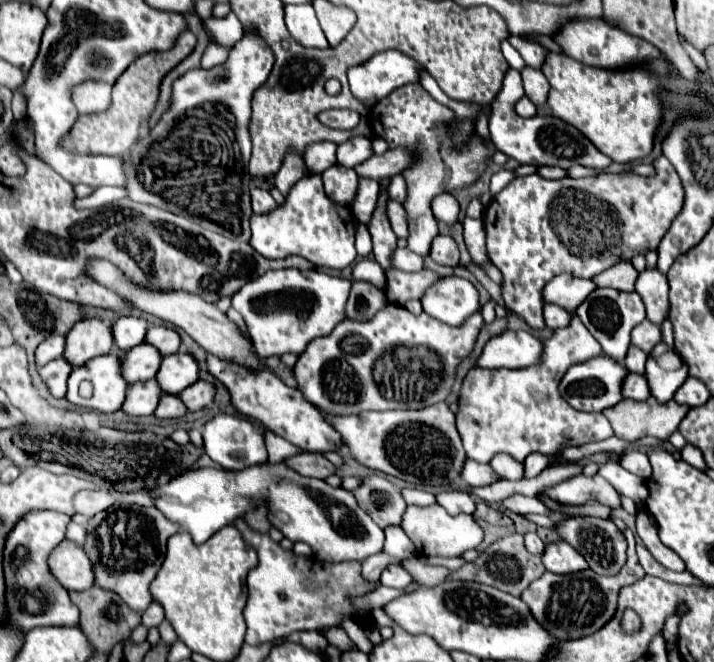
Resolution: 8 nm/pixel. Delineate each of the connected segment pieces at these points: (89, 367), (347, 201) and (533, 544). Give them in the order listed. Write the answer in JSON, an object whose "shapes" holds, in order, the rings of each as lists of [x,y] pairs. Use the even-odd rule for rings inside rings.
{"shapes":[[[[113,352],[75,368],[69,376],[65,398],[75,406],[105,414],[121,408],[125,388],[125,380],[119,372],[119,356]],[[83,384],[89,384],[87,392],[83,390]]],[[[335,164],[335,166],[327,168],[321,176],[323,176],[325,192],[329,198],[333,198],[333,202],[343,204],[343,206],[353,204],[353,200],[357,196],[357,188],[359,188],[359,176],[355,174],[353,168]]],[[[535,532],[525,534],[525,546],[527,546],[527,550],[529,550],[529,552],[533,552],[533,554],[537,554],[537,556],[541,556],[541,554],[543,554],[543,550],[545,550],[543,540],[541,540]]]]}

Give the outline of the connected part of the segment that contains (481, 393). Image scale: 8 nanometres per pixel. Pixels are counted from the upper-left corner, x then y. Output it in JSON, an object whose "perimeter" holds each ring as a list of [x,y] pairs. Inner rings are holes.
{"perimeter":[[[571,312],[571,322],[543,342],[545,352],[537,366],[525,370],[489,370],[471,368],[465,376],[457,412],[457,430],[463,438],[467,458],[487,464],[495,452],[507,452],[525,460],[531,452],[555,454],[561,446],[579,446],[613,436],[613,428],[603,414],[579,412],[565,404],[557,392],[557,380],[569,366],[591,360],[601,354],[601,344],[591,332],[585,332],[581,318]]]}

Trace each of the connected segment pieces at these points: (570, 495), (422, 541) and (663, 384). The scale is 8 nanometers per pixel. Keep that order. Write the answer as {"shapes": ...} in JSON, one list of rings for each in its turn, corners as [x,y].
{"shapes":[[[[579,474],[561,484],[545,488],[539,494],[545,494],[563,504],[585,504],[587,500],[599,500],[609,508],[621,508],[621,494],[601,476],[587,478]]],[[[431,504],[425,508],[407,506],[407,510],[403,514],[401,528],[411,538],[415,548],[419,548],[417,554],[423,554],[423,556],[447,556],[447,558],[461,556],[463,552],[473,550],[483,542],[483,528],[477,524],[477,520],[473,516],[469,516],[469,514],[451,516],[439,504]]],[[[657,344],[653,348],[653,352],[647,358],[647,366],[645,366],[645,378],[651,390],[651,396],[657,402],[669,402],[675,394],[675,390],[685,382],[687,378],[687,368],[685,362],[679,360],[679,364],[675,368],[665,366],[665,358],[671,352],[671,348],[667,348],[665,344]]]]}

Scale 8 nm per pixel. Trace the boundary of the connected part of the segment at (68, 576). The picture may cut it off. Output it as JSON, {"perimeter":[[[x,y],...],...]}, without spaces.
{"perimeter":[[[63,540],[47,558],[49,574],[67,590],[67,592],[79,592],[89,590],[93,580],[93,568],[89,564],[89,558],[83,552],[83,546],[77,546],[69,540]]]}

